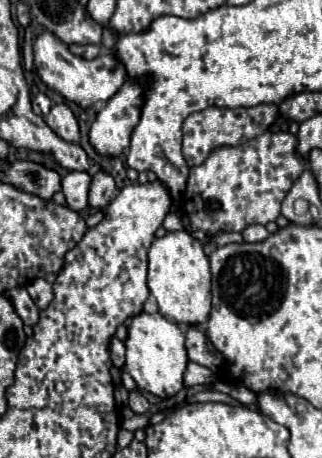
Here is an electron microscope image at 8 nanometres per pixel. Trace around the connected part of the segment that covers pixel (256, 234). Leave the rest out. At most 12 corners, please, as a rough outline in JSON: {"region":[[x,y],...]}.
{"region":[[263,225],[243,229],[245,241],[257,243],[267,239],[269,231]]}

